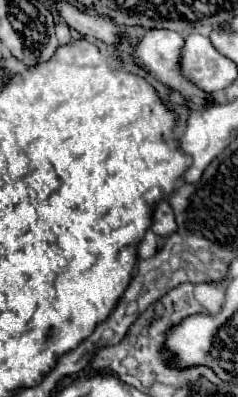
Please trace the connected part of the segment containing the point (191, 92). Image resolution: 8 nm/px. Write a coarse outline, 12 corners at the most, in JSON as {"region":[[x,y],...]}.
{"region":[[145,30],[135,62],[161,84],[179,90],[189,108],[211,96],[179,74],[183,36]]}

